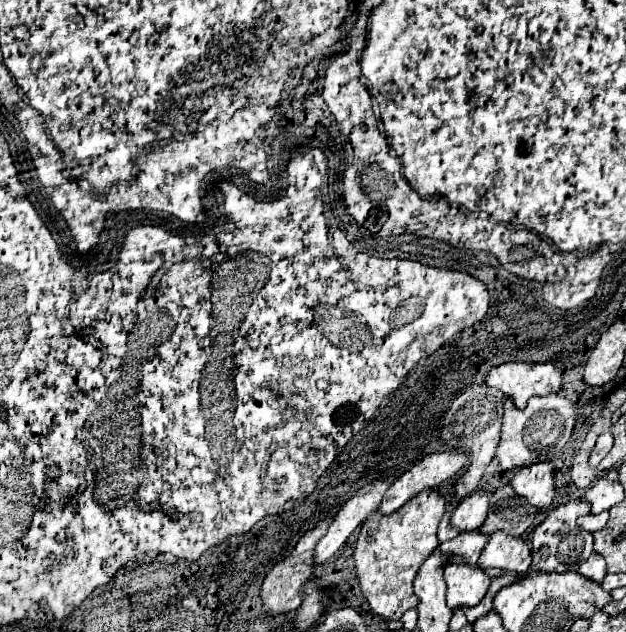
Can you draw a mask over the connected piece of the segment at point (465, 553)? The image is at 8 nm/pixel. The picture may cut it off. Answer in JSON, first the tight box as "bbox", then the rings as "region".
{"bbox":[440,531,488,565],"region":[[[470,531],[470,533],[460,533],[458,537],[440,543],[440,551],[442,553],[462,553],[462,559],[470,565],[476,565],[480,551],[484,549],[488,541],[488,535],[482,535],[478,531]]]}

